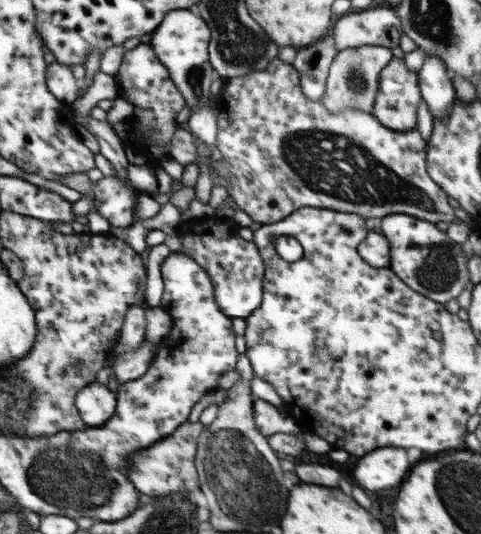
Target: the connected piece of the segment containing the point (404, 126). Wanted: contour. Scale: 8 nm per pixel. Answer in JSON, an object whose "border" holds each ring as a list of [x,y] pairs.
{"border":[[[404,59],[391,61],[388,68],[383,68],[384,80],[379,80],[380,100],[375,100],[376,112],[371,114],[394,132],[410,132],[418,128],[422,86],[417,72],[410,70]]]}

